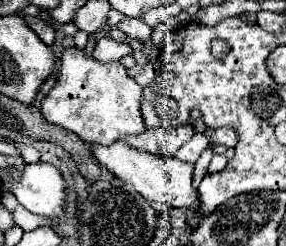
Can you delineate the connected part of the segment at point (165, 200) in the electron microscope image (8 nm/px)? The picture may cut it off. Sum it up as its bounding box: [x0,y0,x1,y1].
[93,141,201,213]

